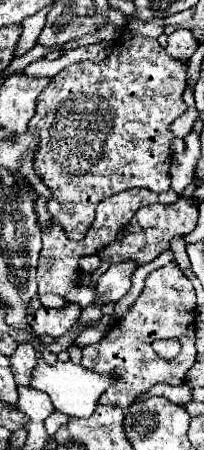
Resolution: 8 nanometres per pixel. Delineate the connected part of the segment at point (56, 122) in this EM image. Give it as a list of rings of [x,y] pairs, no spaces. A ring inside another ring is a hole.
[[[127,37],[123,41],[117,41],[111,49],[111,55],[99,63],[91,63],[91,61],[81,61],[81,63],[73,63],[69,67],[65,67],[57,77],[51,79],[49,87],[45,87],[45,91],[41,91],[41,95],[37,97],[37,111],[33,115],[33,119],[29,121],[29,131],[33,131],[39,137],[39,147],[35,153],[35,165],[33,171],[41,177],[41,181],[51,189],[51,199],[47,201],[47,211],[51,215],[51,219],[55,223],[59,223],[65,231],[65,235],[73,241],[81,241],[87,235],[87,229],[91,227],[93,219],[95,219],[95,207],[121,191],[139,187],[139,189],[149,189],[155,193],[163,193],[169,191],[169,167],[171,167],[171,153],[169,153],[169,143],[173,141],[173,133],[171,133],[171,123],[183,115],[187,111],[187,105],[183,101],[183,91],[187,87],[187,69],[183,61],[175,61],[169,55],[165,55],[163,47],[149,37]]]

